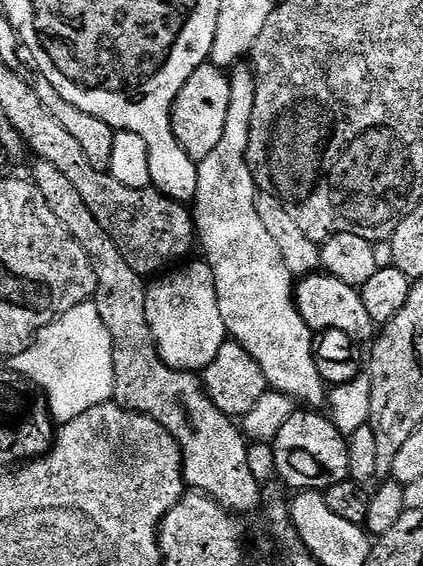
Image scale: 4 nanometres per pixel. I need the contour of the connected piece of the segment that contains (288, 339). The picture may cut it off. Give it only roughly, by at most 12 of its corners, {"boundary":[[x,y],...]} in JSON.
{"boundary":[[229,72],[198,163],[196,239],[227,336],[267,384],[327,402],[296,279],[256,213],[256,81]]}

